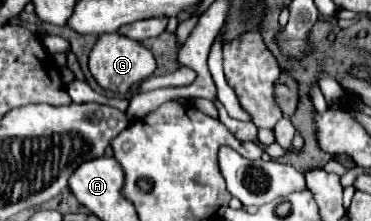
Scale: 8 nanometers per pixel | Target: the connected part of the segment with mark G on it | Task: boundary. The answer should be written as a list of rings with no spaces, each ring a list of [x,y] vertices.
[[[101,34],[95,48],[89,54],[89,70],[103,90],[127,92],[131,86],[141,84],[145,78],[153,74],[155,58],[147,48],[143,48],[139,42],[131,38],[123,38],[119,34]]]

